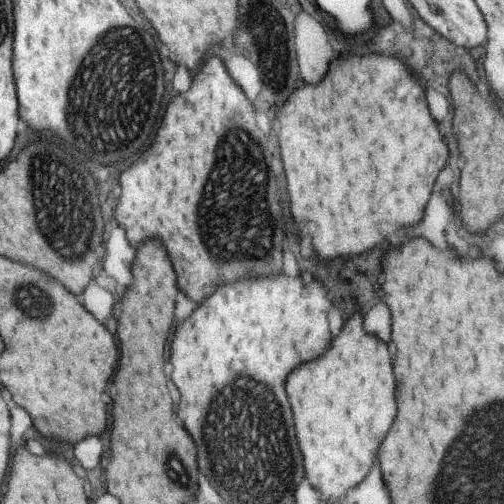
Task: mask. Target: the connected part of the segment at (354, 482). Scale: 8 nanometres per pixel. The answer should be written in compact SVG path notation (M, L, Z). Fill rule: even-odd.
M356 314L342 328L330 346L330 352L316 362L304 364L290 376L290 404L294 404L294 420L298 420L298 440L306 452L306 478L316 486L324 500L342 500L350 488L356 488L374 466L380 442L386 438L396 416L396 382L388 346L364 332L362 318Z

